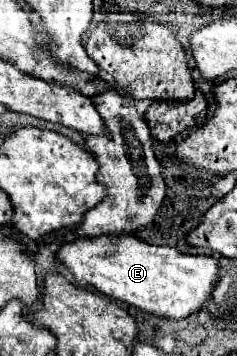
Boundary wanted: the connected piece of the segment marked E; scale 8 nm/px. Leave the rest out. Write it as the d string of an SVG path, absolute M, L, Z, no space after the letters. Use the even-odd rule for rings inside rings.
M136 236L78 238L58 250L58 258L76 280L84 280L102 294L162 318L188 318L202 310L218 284L218 260L200 254L182 254L172 246L154 246Z

